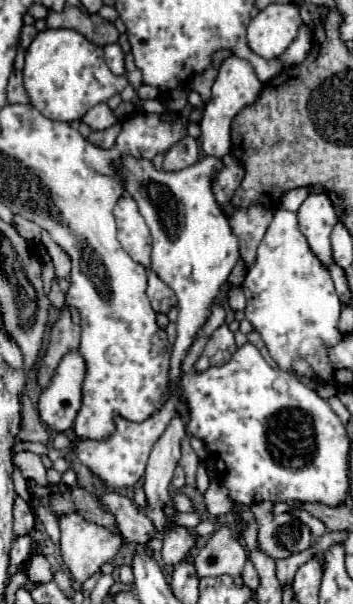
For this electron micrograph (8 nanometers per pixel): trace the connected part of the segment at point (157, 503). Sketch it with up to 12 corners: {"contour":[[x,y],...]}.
{"contour":[[175,418],[151,450],[141,508],[161,530],[181,458],[185,418]]}

